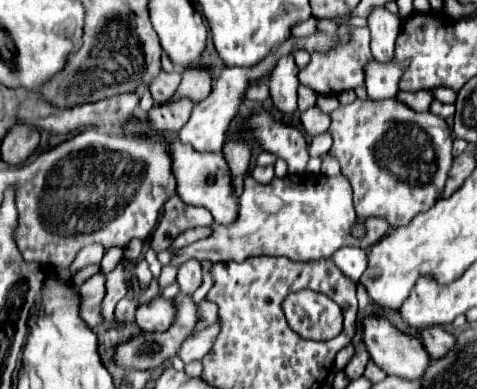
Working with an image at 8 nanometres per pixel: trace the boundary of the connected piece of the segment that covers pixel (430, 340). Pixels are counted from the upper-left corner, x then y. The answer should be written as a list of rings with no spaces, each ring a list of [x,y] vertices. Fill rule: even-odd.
[[[443,327],[423,329],[421,339],[423,339],[423,345],[429,351],[431,359],[441,359],[455,345],[455,337],[451,333],[447,333]]]

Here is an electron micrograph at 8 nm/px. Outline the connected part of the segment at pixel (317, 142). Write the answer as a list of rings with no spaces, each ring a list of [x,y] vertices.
[[[325,131],[325,133],[319,133],[317,137],[313,137],[309,153],[311,153],[311,157],[321,157],[329,149],[331,149],[331,135],[327,135],[327,131]]]

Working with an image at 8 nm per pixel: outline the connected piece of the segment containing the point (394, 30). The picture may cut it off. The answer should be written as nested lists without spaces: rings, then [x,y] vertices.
[[[375,7],[375,11],[371,11],[371,15],[367,17],[367,25],[371,29],[373,57],[381,63],[391,61],[399,27],[401,27],[401,19],[395,13],[387,11],[385,7]]]

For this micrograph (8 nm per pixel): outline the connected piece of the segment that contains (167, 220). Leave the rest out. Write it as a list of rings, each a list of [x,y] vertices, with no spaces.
[[[173,195],[165,203],[165,213],[161,215],[159,227],[155,229],[151,237],[151,247],[159,253],[170,247],[177,233],[193,229],[193,227],[213,227],[213,225],[215,225],[215,219],[207,209],[187,205],[177,195]]]

